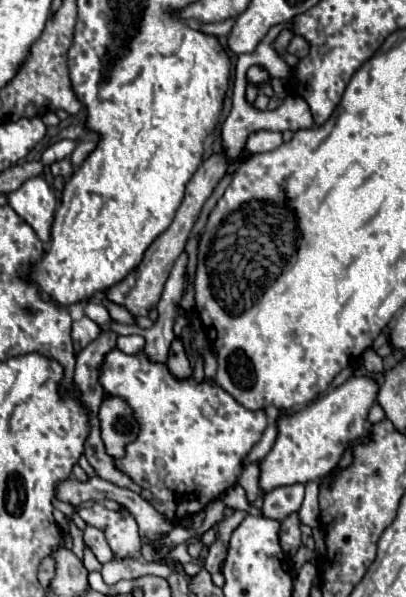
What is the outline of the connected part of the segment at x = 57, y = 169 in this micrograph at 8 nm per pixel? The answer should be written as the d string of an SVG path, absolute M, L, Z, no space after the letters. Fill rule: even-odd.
M61 159L61 161L55 161L53 165L51 165L51 173L53 175L61 175L61 177L71 177L71 173L73 173L73 167L71 167L71 161L69 159Z

